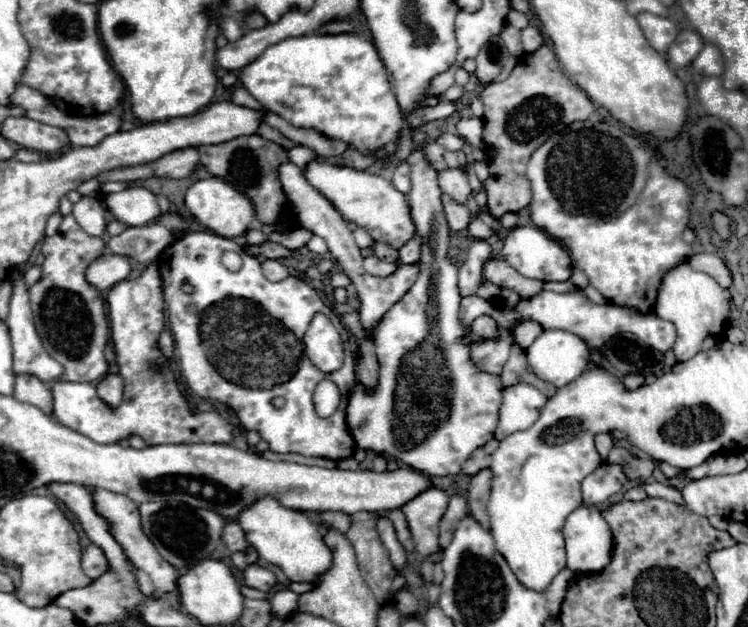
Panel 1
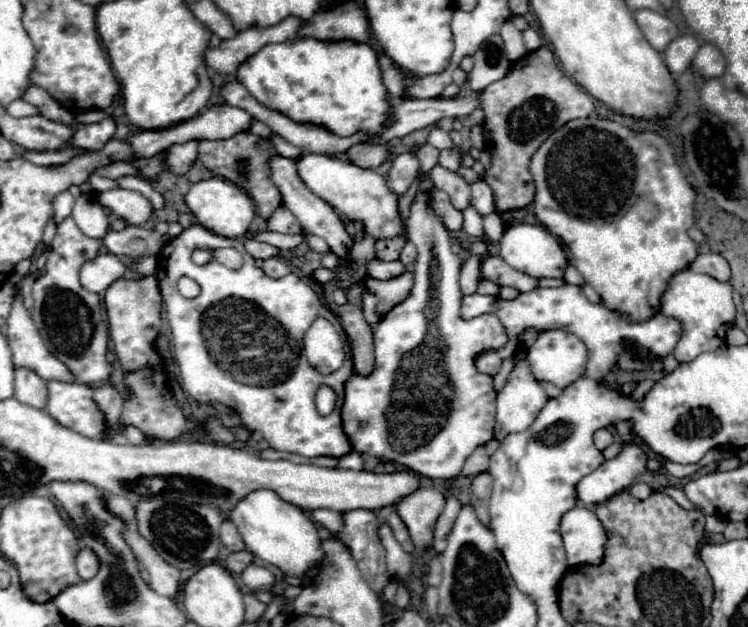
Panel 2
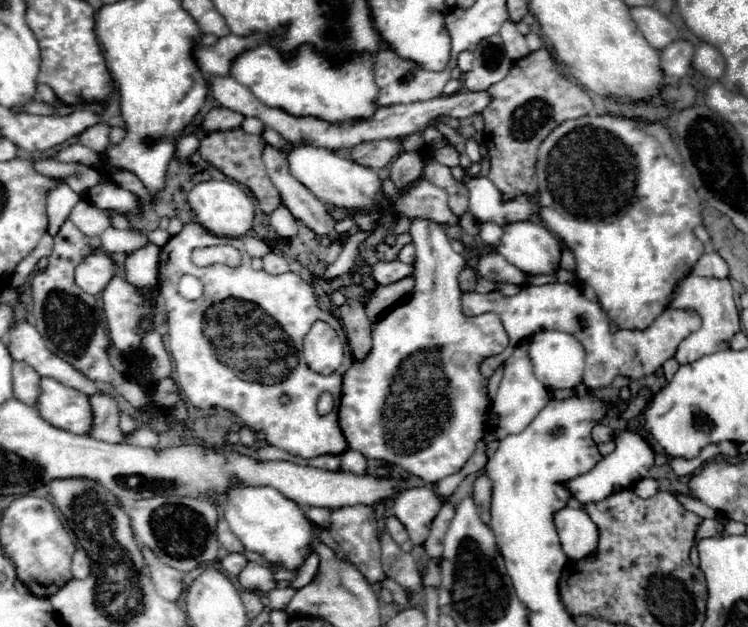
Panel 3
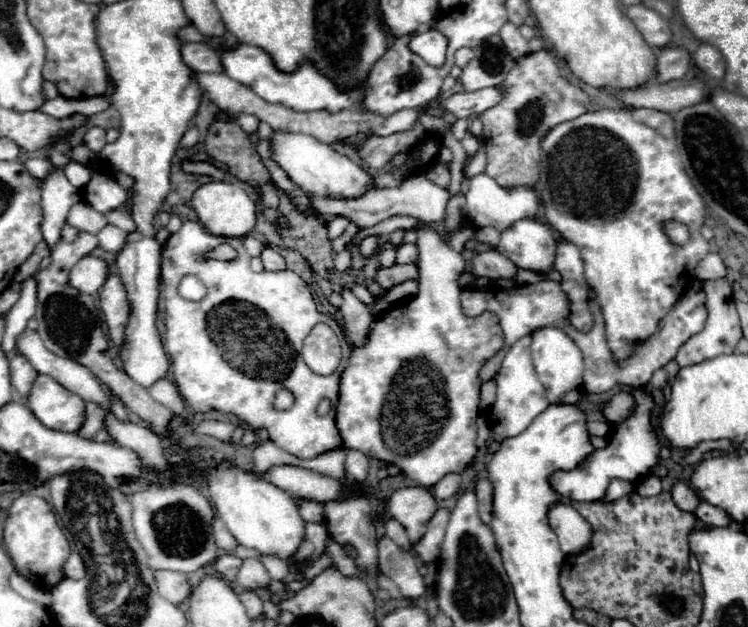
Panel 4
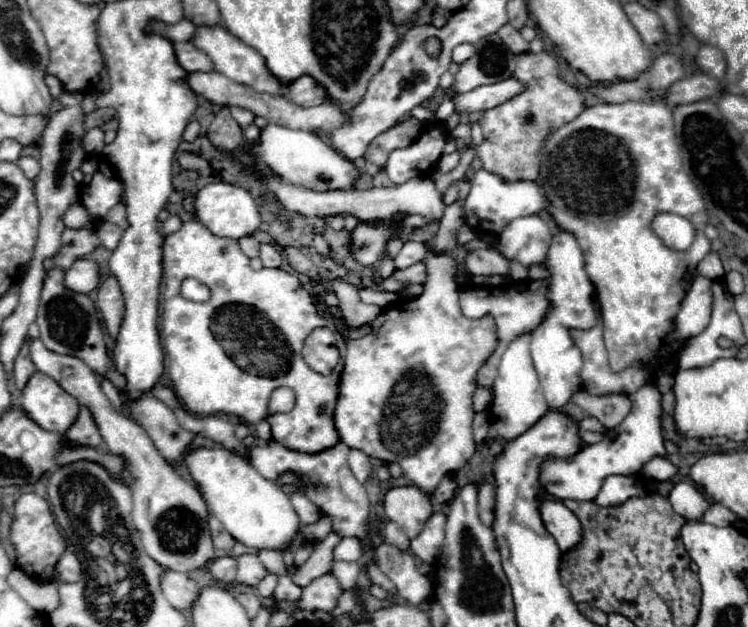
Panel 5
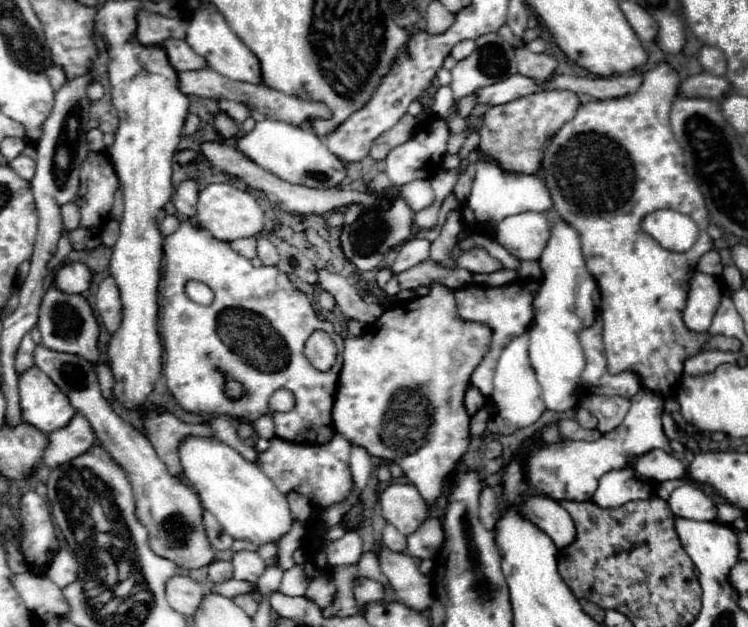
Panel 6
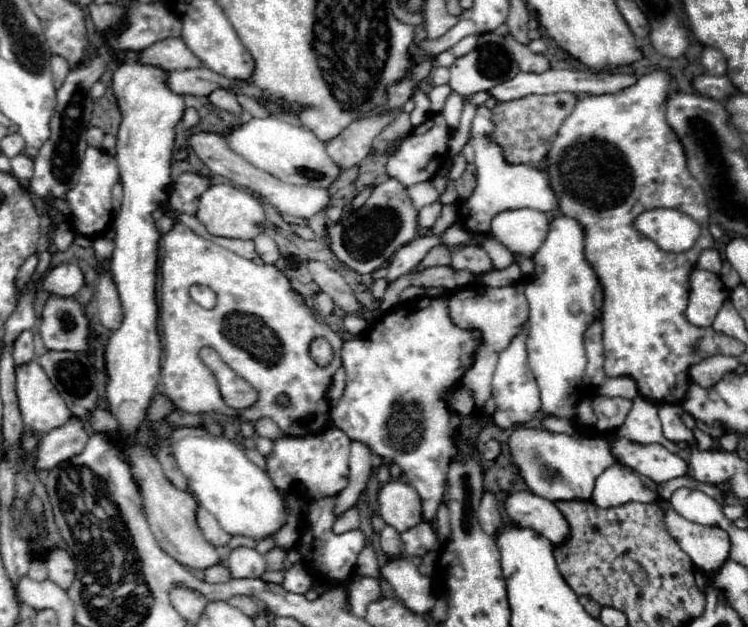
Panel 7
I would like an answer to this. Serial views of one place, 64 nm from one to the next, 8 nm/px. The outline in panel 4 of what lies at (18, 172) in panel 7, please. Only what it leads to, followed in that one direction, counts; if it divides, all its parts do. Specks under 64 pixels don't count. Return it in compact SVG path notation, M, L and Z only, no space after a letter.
M30 158L24 164L26 164L28 172L32 176L36 176L36 178L46 178L54 170L54 166L52 166L52 162L48 158Z

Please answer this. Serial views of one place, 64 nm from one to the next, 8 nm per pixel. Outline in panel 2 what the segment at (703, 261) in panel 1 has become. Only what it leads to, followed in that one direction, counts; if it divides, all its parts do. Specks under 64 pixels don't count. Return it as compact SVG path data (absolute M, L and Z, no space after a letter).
M714 252L698 254L696 260L690 264L690 270L704 272L704 274L720 280L720 282L728 282L730 280L730 266L728 266L728 262L720 254L714 254Z

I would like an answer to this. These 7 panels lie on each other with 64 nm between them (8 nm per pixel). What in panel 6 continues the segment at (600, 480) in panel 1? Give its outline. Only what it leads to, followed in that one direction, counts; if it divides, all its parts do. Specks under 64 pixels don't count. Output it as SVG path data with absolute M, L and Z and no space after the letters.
M642 388L630 398L630 402L632 408L626 414L624 422L596 442L564 440L552 446L532 446L532 454L526 458L528 480L532 488L554 500L592 500L598 488L598 480L606 472L628 468L638 456L644 456L652 450L664 450L670 454L672 450L668 446L668 438L662 430L660 420L664 412L664 400L660 398L660 394Z

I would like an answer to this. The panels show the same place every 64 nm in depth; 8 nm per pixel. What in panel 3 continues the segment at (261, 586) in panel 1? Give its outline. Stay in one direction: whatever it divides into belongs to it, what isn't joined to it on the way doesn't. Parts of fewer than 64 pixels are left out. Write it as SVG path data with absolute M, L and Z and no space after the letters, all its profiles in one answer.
M248 562L248 566L240 572L238 580L246 590L254 590L254 592L258 592L258 590L270 592L272 588L276 588L272 570L264 564L258 564L258 562Z

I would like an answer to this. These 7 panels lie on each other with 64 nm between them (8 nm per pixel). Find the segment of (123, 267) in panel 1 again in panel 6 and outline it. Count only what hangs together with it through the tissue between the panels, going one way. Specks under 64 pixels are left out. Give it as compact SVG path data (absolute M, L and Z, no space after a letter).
M70 262L56 272L56 284L66 294L82 294L92 284L92 270L84 262Z

